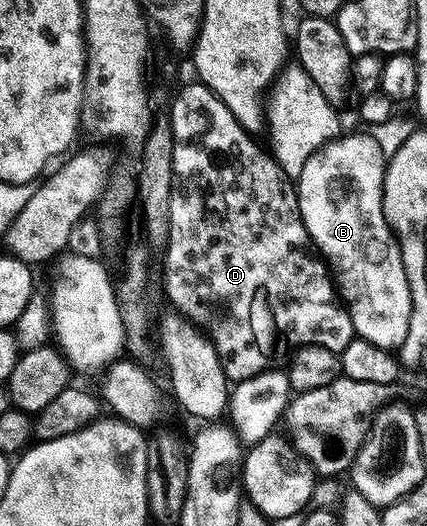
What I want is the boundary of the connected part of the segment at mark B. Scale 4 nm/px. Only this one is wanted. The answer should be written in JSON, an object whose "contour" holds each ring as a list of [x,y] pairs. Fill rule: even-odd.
{"contour":[[[370,133],[340,136],[324,144],[297,179],[299,211],[312,243],[325,259],[358,337],[395,352],[403,345],[411,289],[399,242],[383,211],[385,157]]]}

